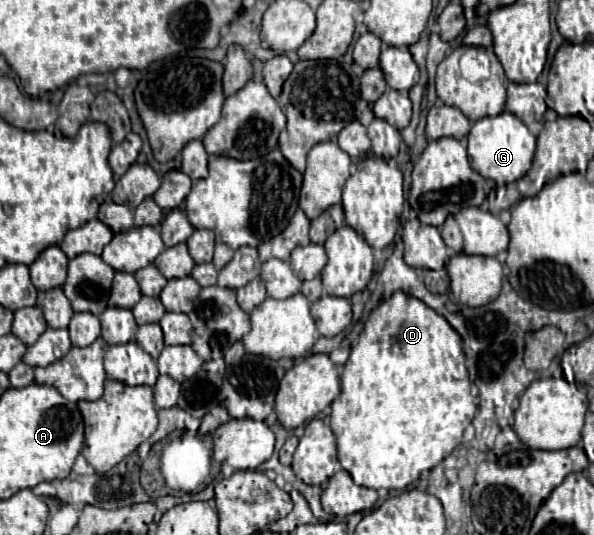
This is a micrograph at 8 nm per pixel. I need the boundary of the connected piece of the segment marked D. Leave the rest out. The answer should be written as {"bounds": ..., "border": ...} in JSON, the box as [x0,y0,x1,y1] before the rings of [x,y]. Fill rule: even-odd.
{"bounds":[331,293,479,497],"border":[[[393,293],[393,297],[389,301],[383,301],[377,309],[371,311],[357,345],[353,347],[349,361],[345,363],[343,369],[343,377],[341,377],[341,395],[333,401],[331,405],[331,429],[335,435],[337,445],[337,457],[345,471],[349,471],[349,475],[353,477],[353,481],[357,485],[363,487],[371,487],[371,489],[387,489],[394,491],[394,497],[401,495],[403,491],[409,489],[419,489],[425,491],[429,489],[429,470],[437,467],[445,457],[449,457],[453,453],[453,449],[461,443],[464,431],[471,432],[471,423],[478,413],[479,406],[479,387],[473,383],[467,373],[465,367],[465,353],[463,353],[463,341],[459,337],[459,333],[441,317],[437,315],[433,309],[429,309],[423,301],[417,301],[415,297],[405,297],[405,293]]]}

